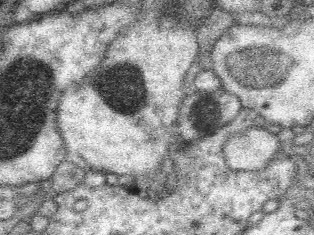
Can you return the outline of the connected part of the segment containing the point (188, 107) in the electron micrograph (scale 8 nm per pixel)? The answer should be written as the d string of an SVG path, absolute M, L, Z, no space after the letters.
M221 87L211 92L191 91L184 95L178 112L177 132L183 143L212 135L241 111L237 95Z

